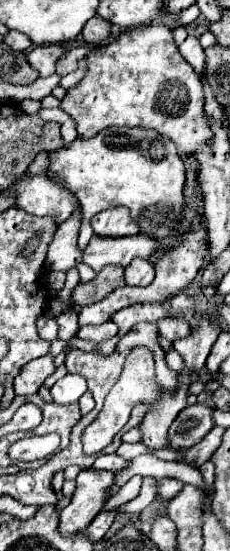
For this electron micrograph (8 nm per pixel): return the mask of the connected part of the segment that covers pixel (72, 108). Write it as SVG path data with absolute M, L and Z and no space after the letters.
M163 24L153 26L141 26L133 28L129 34L121 34L115 42L99 46L97 50L91 50L85 56L87 72L83 80L69 88L65 98L61 100L61 108L77 122L79 138L87 140L93 138L103 128L111 126L141 126L141 128L153 128L159 132L165 132L169 136L181 154L193 154L193 150L211 138L209 126L205 122L203 114L203 86L195 70L189 66L189 62L179 54L177 44L173 42L173 30Z

